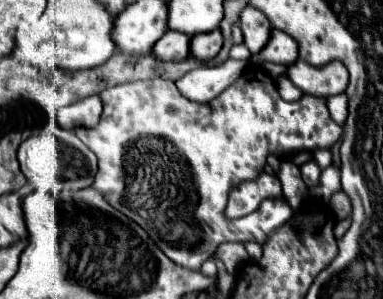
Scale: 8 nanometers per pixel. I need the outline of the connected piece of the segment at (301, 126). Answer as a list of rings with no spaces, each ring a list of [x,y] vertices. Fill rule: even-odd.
[[[261,66],[247,68],[229,88],[205,104],[187,100],[181,96],[175,82],[163,78],[107,88],[101,92],[101,100],[103,114],[99,124],[93,128],[73,130],[77,138],[99,158],[99,172],[93,186],[105,196],[105,200],[109,200],[109,204],[113,204],[113,208],[141,224],[169,260],[189,270],[199,270],[223,242],[263,244],[275,228],[281,228],[292,217],[293,210],[283,198],[267,198],[255,212],[243,218],[229,220],[225,216],[229,190],[239,182],[257,178],[263,172],[267,154],[273,152],[271,146],[275,146],[275,156],[283,156],[283,152],[289,156],[293,152],[325,148],[325,144],[335,144],[341,138],[341,126],[331,120],[325,100],[305,94],[297,102],[285,102]],[[243,232],[249,232],[249,238],[245,238]]]

